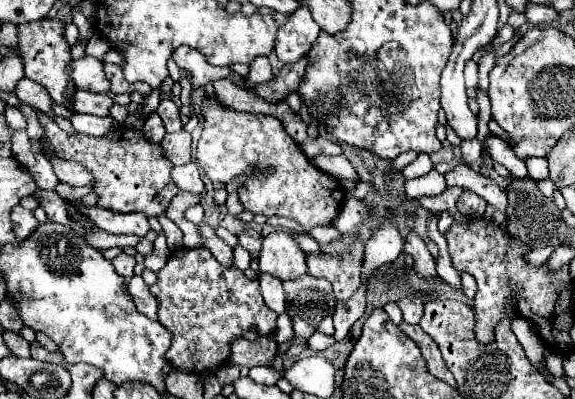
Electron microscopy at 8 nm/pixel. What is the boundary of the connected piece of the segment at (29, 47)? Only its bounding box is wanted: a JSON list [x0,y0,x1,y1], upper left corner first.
[17,18,75,108]

